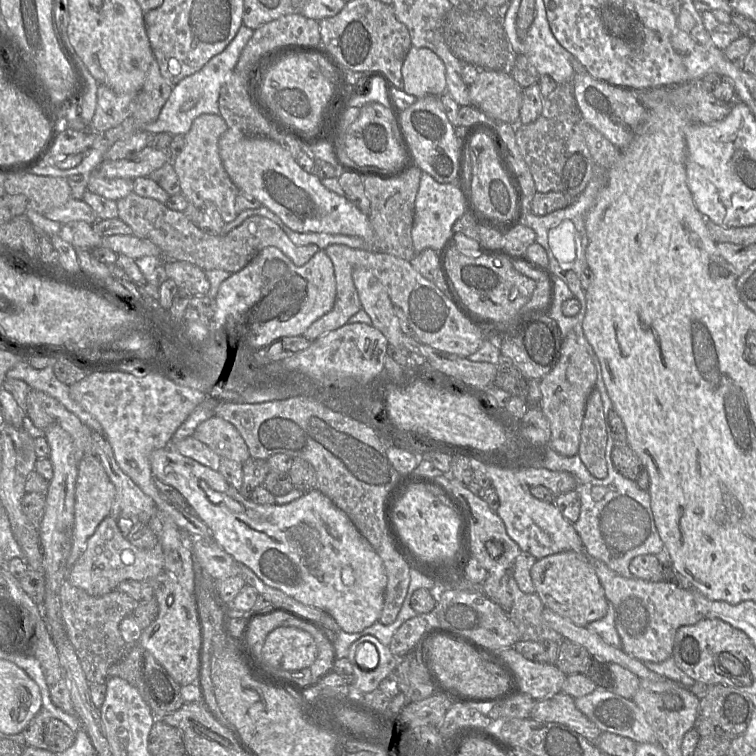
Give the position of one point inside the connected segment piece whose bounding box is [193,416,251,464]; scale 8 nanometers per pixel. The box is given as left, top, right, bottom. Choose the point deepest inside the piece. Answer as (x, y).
(221, 436)

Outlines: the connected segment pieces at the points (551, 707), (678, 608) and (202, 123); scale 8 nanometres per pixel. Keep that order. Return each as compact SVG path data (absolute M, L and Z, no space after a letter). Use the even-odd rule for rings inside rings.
M559 692L548 699L536 701L530 718L541 722L555 722L568 726L590 743L595 744L600 729L577 709L574 698Z
M592 559L597 576L604 588L606 599L614 606L615 627L621 639L621 648L629 656L641 662L659 663L672 656L674 636L677 629L685 625L693 625L700 621L702 614L697 610L692 588L666 581L648 582L637 577L625 578L611 570L604 562Z
M202 114L197 117L187 134L185 144L172 165L179 179L181 194L198 209L205 201L213 202L218 208L225 223L237 217L235 200L239 193L238 187L232 182L220 158L218 141L228 129L224 119L216 114Z

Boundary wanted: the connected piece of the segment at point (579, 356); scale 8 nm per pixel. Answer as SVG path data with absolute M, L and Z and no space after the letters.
M574 331L563 340L561 356L556 366L540 380L542 411L550 423L551 438L546 445L564 456L578 454L580 434L585 416L586 402L596 388L597 372L586 349L579 344Z

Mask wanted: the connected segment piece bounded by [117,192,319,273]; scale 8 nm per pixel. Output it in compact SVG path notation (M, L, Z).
M134 192L119 199L117 208L118 218L130 226L133 235L158 246L166 260L186 261L204 271L238 272L267 246L279 248L296 266L307 263L319 250L314 244L296 246L276 223L260 215L250 216L226 235L210 235L192 223L184 212L171 210L155 199L141 197Z

